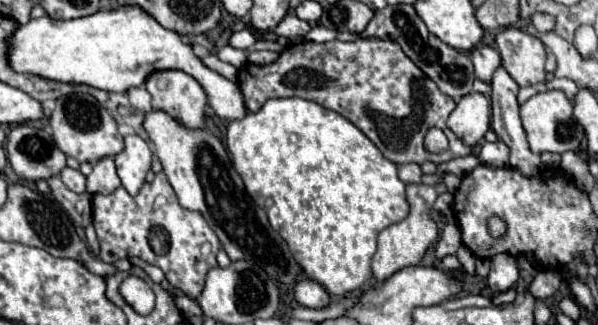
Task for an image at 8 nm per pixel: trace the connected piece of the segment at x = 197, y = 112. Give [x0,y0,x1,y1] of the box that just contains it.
[146,71,206,129]

